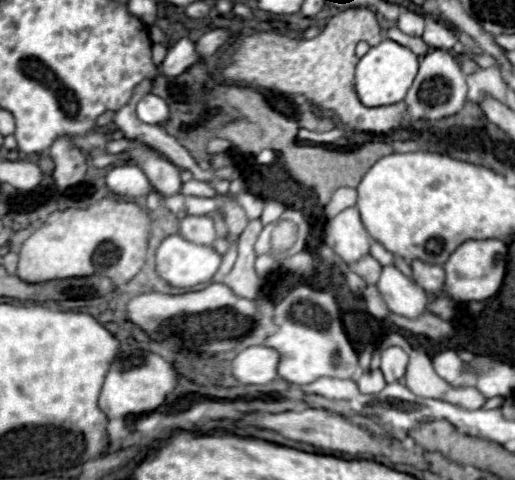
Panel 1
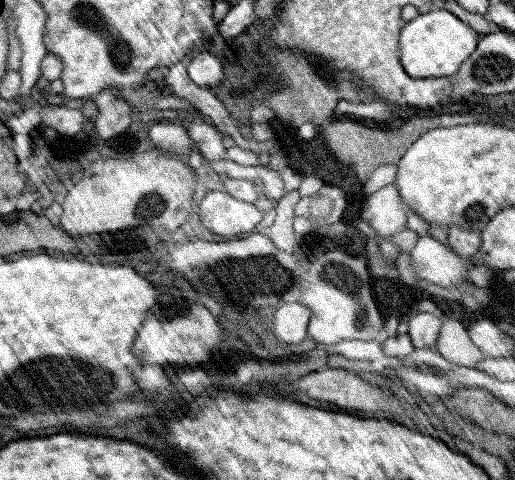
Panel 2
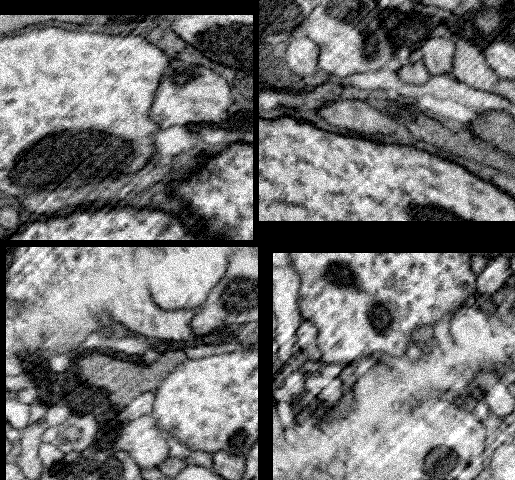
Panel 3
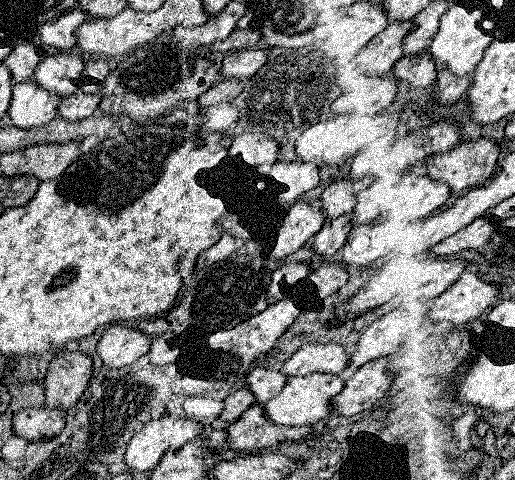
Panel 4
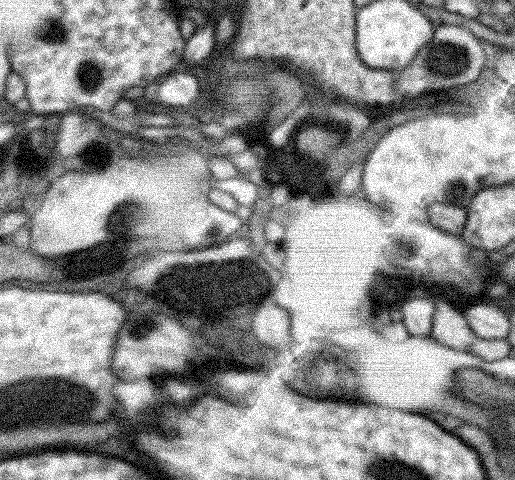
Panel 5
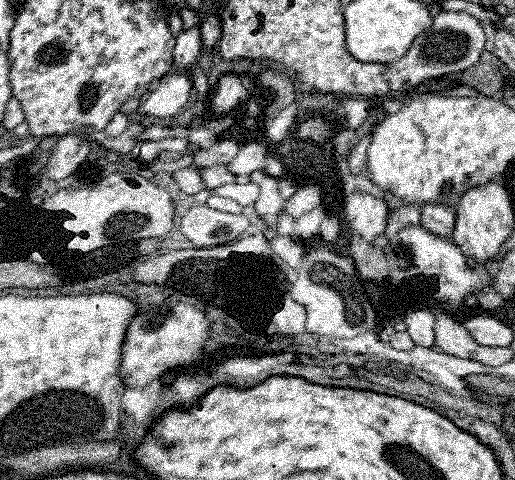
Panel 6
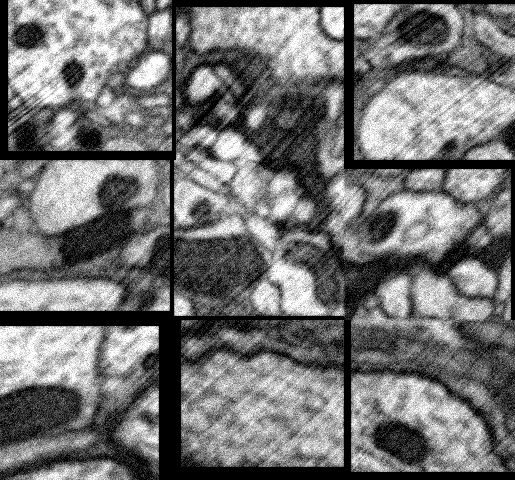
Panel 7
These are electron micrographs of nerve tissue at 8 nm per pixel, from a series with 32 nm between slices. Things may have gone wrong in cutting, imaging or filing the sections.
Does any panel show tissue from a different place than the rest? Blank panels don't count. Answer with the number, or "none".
4

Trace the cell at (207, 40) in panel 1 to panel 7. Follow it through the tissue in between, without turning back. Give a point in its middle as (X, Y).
(180, 28)

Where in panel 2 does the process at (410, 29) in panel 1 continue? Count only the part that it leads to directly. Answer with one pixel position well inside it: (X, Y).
(474, 1)

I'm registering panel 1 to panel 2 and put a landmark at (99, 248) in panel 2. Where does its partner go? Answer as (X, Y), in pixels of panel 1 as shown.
(57, 293)

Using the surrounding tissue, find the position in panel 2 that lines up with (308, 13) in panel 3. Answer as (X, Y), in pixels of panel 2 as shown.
(300, 277)

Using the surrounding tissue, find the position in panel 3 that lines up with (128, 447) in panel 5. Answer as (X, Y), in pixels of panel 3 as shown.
(160, 195)

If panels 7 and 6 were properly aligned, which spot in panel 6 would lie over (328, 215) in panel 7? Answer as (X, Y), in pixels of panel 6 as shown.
(351, 238)

